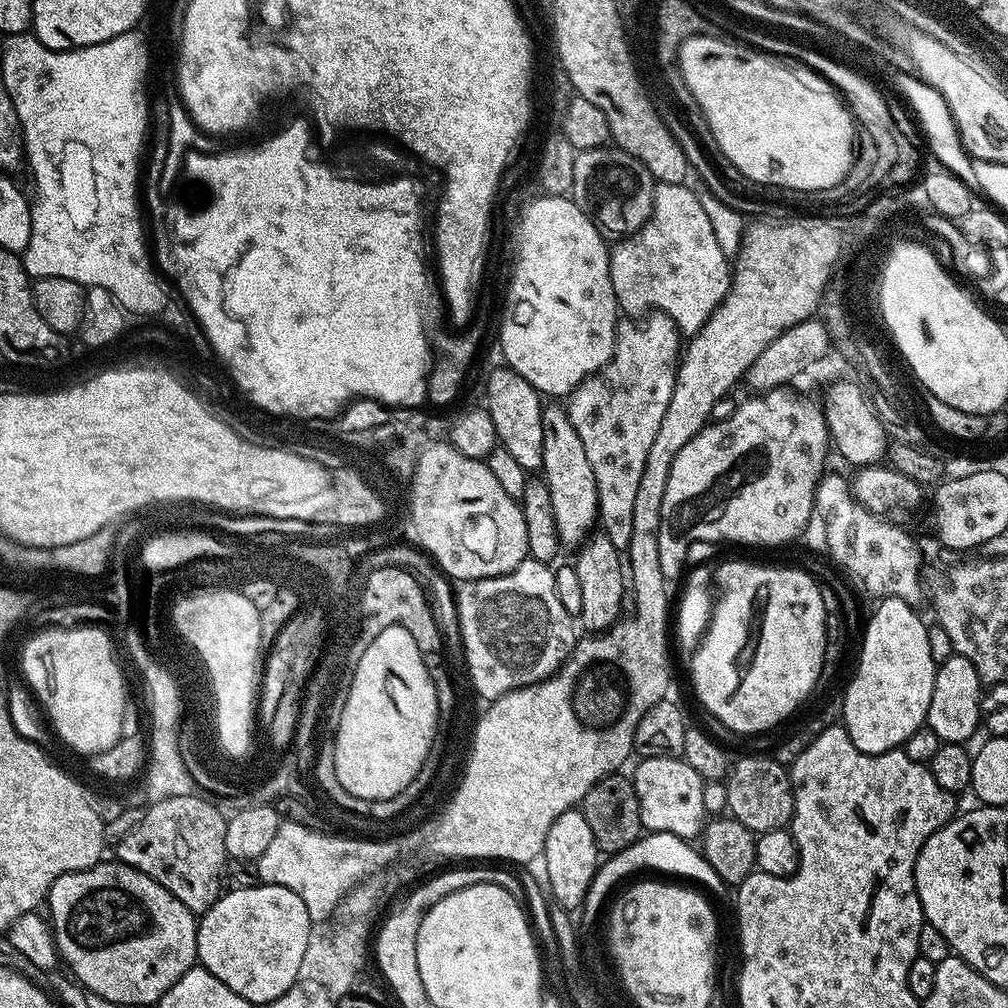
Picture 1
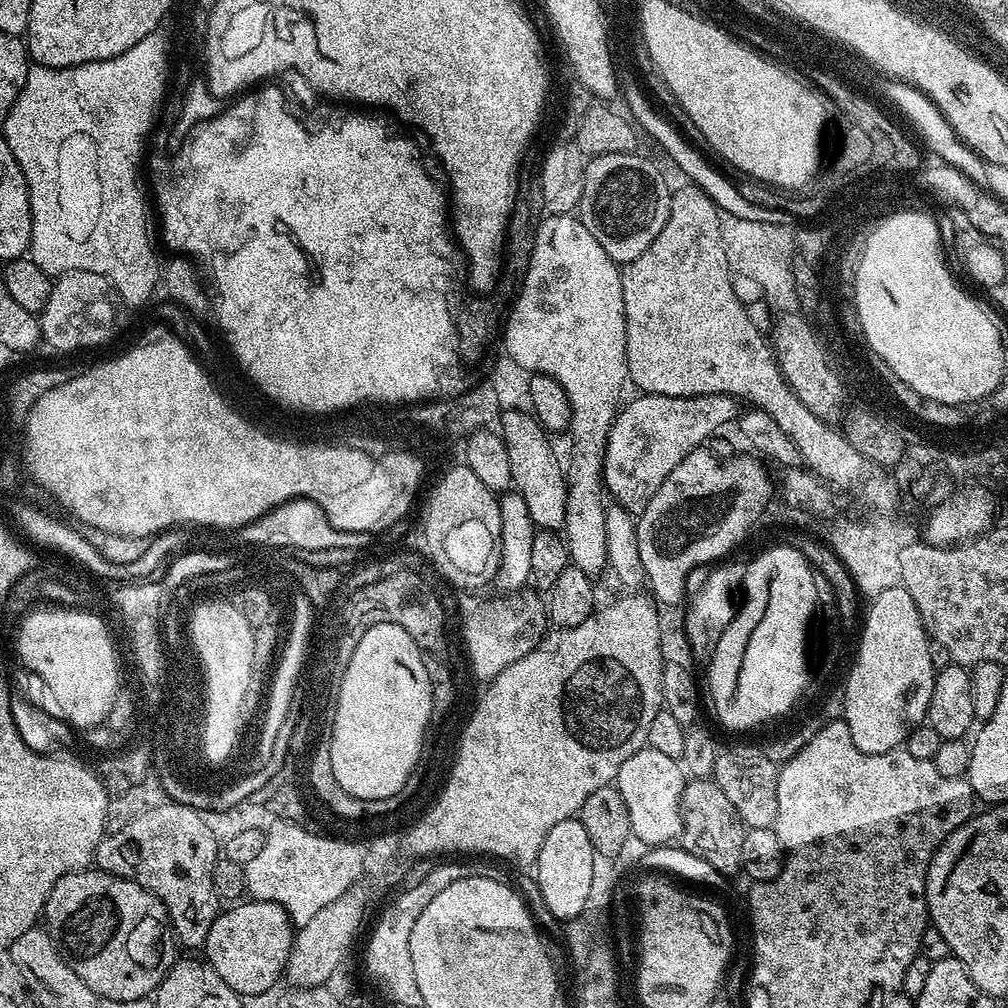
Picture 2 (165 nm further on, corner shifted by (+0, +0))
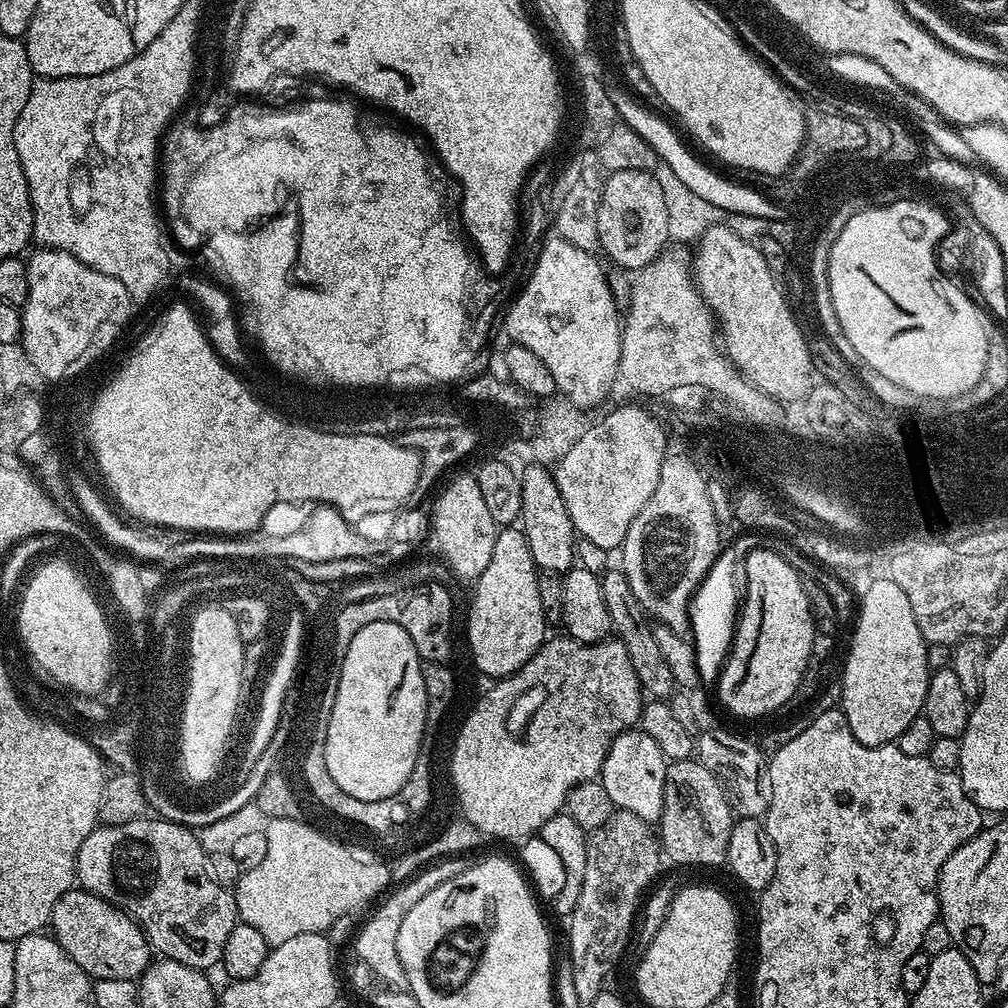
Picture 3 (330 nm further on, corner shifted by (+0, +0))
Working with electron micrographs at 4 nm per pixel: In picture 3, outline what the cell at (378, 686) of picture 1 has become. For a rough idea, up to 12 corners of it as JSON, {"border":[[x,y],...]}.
{"border":[[370,622],[342,662],[325,742],[364,802],[411,778],[427,722],[418,650]]}

